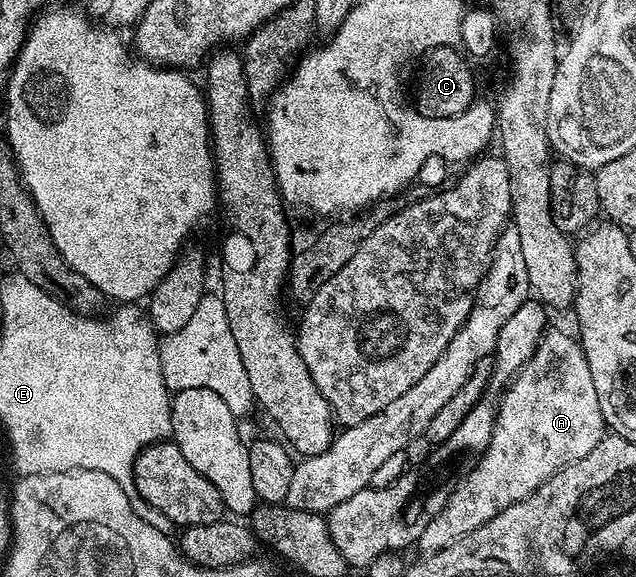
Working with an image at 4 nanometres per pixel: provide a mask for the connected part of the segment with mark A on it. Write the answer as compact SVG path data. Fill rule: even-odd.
M548 330L535 345L530 359L515 372L503 400L498 400L495 412L495 428L487 446L478 456L475 468L463 479L459 488L452 490L438 515L421 533L418 546L430 553L449 545L452 539L468 535L473 529L485 525L497 513L509 509L517 501L529 497L551 475L558 473L562 467L585 457L585 453L593 453L593 449L605 438L605 424L601 413L601 401L597 401L597 389L593 389L593 373L589 373L589 365L585 361L583 348L574 338L571 339L563 331Z

